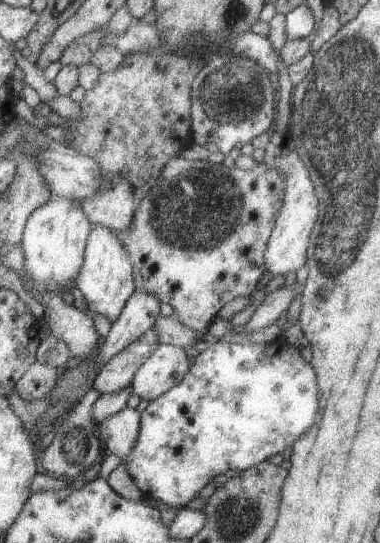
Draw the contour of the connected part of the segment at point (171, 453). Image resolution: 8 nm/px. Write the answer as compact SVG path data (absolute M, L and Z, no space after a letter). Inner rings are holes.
M276 339L273 343L227 343L221 342L209 345L209 347L193 359L193 363L183 381L169 389L167 393L163 393L161 397L152 400L147 409L143 409L141 415L141 429L135 447L131 449L129 457L125 459L125 467L129 471L129 475L133 477L135 485L141 489L144 499L151 498L165 503L166 506L175 509L181 509L188 503L195 500L202 489L212 483L215 477L225 474L228 470L245 471L249 467L253 467L271 459L277 454L283 454L288 447L293 447L295 437L299 437L303 431L307 431L317 417L317 385L315 385L315 373L311 363L307 362L301 355L301 350L295 349L286 343L285 339Z

